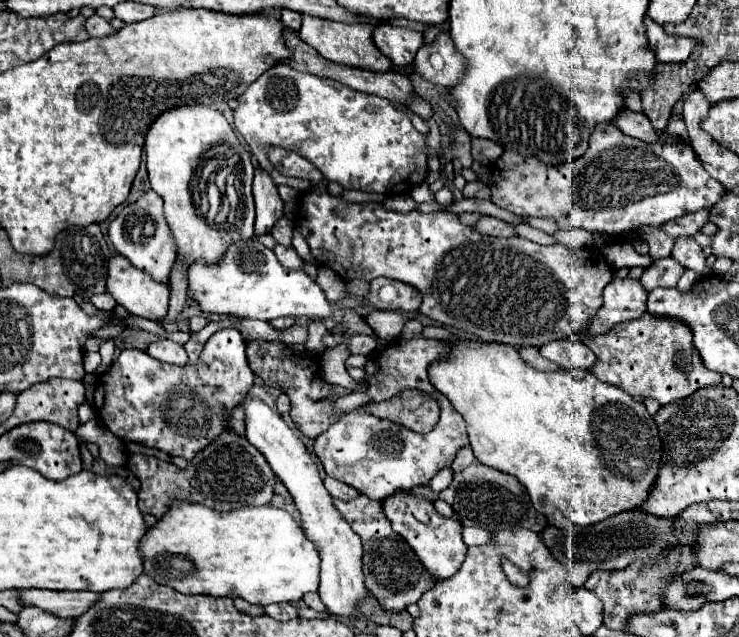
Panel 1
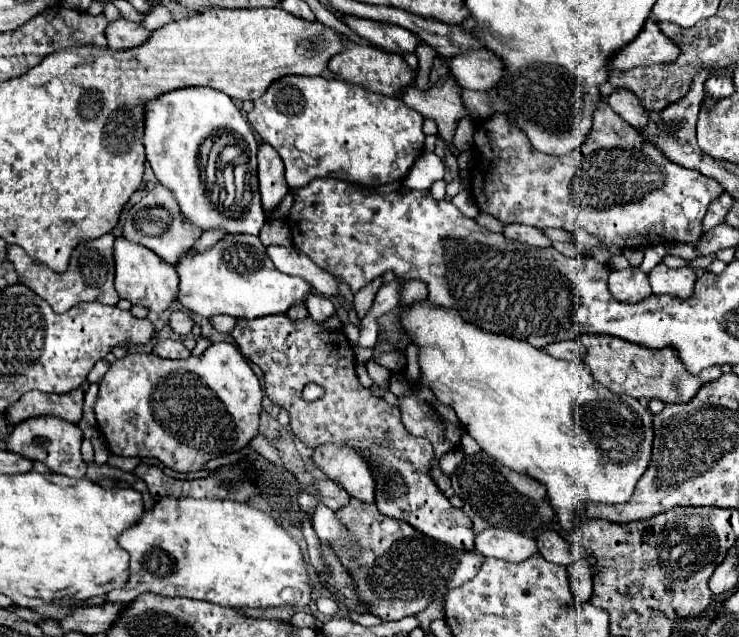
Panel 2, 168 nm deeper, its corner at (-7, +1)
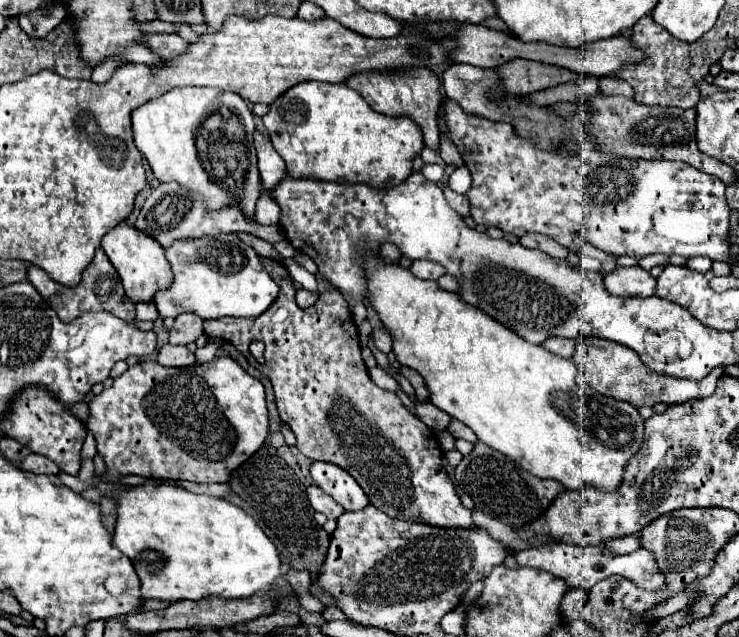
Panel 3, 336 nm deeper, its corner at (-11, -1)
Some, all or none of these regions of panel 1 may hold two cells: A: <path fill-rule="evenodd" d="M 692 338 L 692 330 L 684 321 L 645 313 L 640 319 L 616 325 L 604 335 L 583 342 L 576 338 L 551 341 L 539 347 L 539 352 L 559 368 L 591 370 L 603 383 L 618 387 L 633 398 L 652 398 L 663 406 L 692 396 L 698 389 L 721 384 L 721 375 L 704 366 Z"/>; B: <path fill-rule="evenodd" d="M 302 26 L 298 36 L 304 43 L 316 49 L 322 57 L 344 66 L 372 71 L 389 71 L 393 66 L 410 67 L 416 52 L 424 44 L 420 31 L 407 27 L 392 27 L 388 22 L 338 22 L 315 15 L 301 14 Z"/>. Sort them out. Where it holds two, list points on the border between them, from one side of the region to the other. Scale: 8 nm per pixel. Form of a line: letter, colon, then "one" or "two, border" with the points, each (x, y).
A: two, border (583, 341), (596, 358), (591, 370)
B: two, border (377, 24), (371, 34), (373, 43), (393, 65)

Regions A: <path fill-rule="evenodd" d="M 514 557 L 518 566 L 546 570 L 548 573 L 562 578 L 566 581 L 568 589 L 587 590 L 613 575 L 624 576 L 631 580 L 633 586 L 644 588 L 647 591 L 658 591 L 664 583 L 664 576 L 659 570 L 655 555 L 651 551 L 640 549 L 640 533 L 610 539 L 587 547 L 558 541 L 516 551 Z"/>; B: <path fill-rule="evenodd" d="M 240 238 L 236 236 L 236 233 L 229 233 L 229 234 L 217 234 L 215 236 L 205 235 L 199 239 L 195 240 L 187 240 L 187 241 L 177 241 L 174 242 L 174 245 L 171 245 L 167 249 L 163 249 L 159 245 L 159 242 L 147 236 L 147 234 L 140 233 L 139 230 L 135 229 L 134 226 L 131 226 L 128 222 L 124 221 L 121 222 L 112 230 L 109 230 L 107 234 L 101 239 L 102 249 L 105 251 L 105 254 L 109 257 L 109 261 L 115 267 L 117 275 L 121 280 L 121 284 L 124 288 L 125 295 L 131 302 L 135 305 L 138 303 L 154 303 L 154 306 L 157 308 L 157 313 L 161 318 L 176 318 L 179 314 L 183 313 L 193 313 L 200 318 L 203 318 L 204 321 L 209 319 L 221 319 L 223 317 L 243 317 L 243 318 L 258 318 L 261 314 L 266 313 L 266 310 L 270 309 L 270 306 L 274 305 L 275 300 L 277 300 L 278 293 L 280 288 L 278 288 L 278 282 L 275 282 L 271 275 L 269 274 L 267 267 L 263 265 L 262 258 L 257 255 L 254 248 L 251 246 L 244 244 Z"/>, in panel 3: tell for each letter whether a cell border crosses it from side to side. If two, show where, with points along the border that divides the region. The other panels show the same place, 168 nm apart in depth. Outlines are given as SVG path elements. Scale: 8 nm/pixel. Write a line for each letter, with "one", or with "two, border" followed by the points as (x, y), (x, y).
A: two, border (601, 543), (614, 553), (629, 553), (637, 548), (639, 549)
B: two, border (165, 249), (164, 254), (170, 264), (173, 280), (166, 289), (155, 295), (154, 302)

